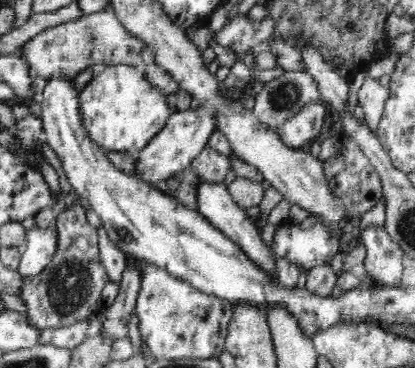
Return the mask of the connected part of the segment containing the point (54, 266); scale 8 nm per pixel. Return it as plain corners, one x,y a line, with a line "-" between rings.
79,203
64,208
57,215
57,249
51,262
40,274
22,278
19,296
27,305
27,320
34,327
68,327
86,321
90,314
104,307
100,292
110,283
98,251
98,232
86,220
85,207

